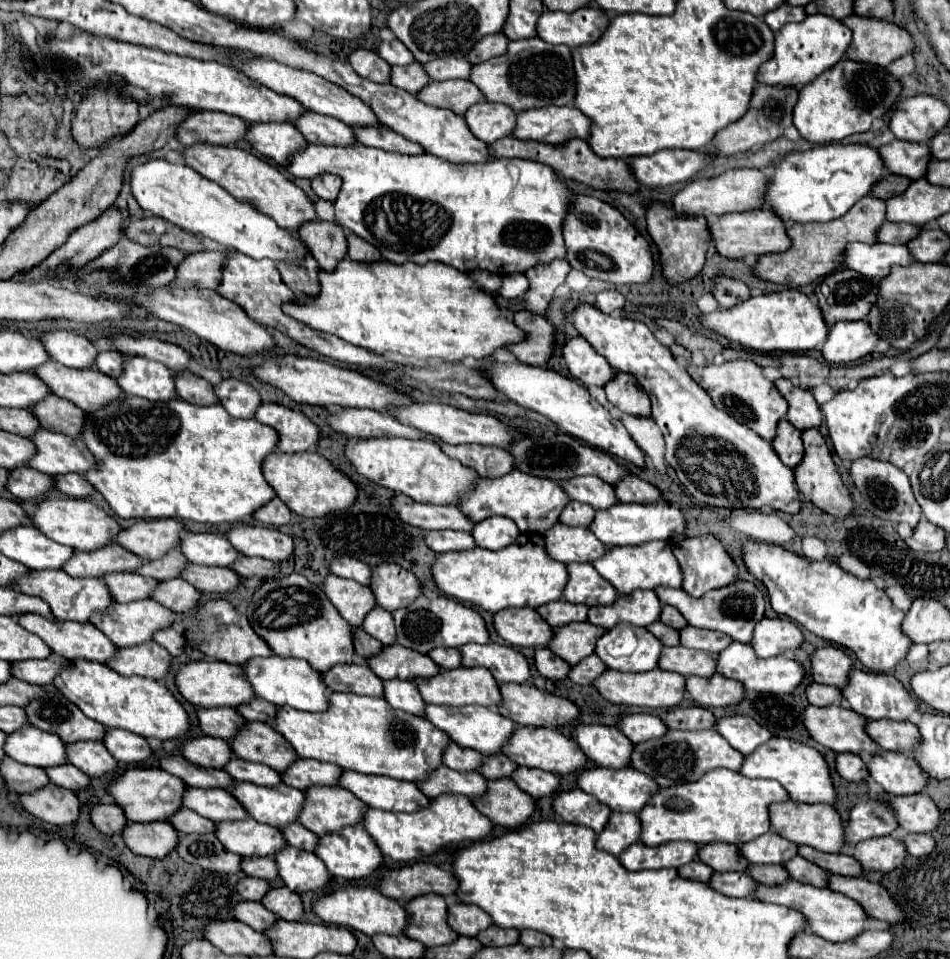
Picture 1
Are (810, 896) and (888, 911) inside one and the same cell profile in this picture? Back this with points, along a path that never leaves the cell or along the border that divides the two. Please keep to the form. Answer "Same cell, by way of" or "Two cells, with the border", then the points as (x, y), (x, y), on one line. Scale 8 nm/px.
Two cells, with the border (827, 887), (836, 893), (841, 893), (846, 895), (846, 897), (850, 897), (850, 899), (854, 899), (856, 903), (862, 906), (869, 920)

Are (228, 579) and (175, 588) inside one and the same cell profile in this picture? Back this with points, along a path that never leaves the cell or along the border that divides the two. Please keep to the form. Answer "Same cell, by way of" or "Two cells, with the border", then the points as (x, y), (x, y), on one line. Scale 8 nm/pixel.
Two cells, with the border (181, 577), (182, 579), (185, 579), (188, 583), (194, 585), (194, 587), (196, 587), (196, 589), (198, 589), (198, 591), (205, 596)

